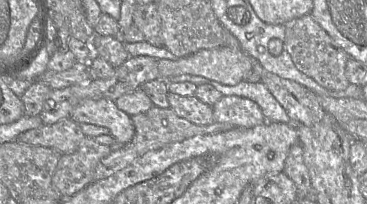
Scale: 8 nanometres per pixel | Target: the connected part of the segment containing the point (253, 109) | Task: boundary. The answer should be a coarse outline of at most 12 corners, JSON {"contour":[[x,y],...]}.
{"contour":[[223,96],[212,107],[215,122],[252,128],[266,122],[258,104]]}

